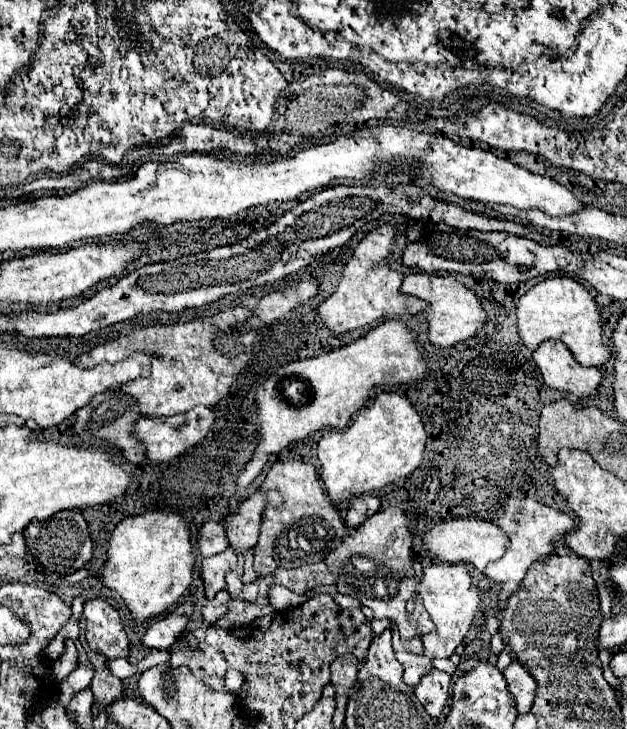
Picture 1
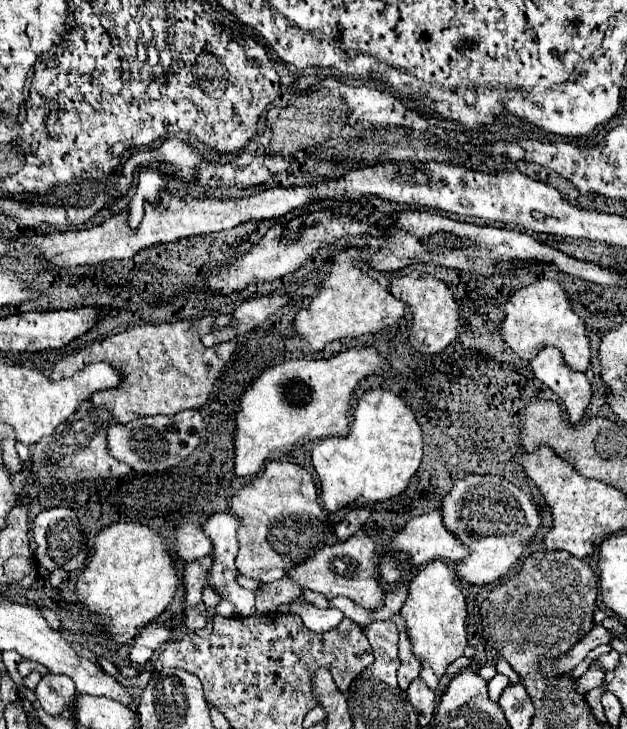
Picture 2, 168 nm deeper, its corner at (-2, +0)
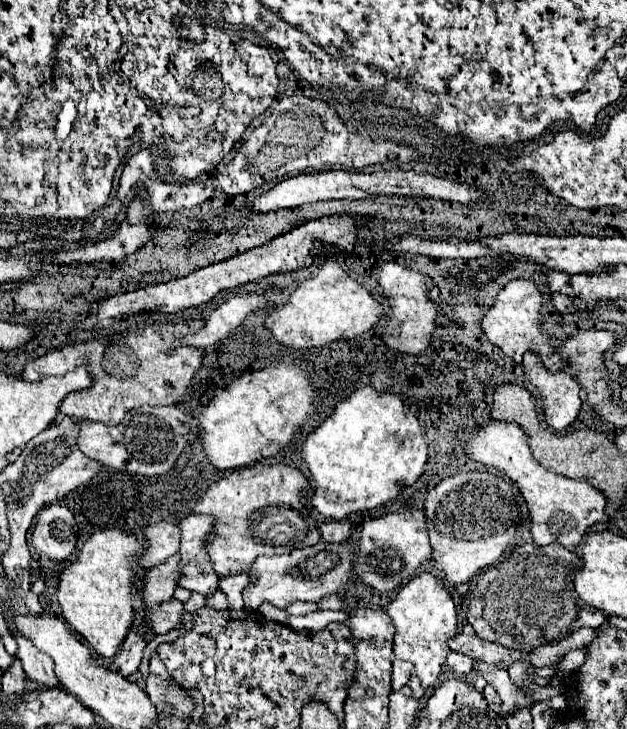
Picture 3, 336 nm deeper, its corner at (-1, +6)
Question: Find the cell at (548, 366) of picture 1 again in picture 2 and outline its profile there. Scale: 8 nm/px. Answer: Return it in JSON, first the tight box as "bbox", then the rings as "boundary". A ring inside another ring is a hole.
{"bbox":[530,346,592,422],"boundary":[[[546,346],[530,362],[530,366],[534,370],[534,376],[564,402],[568,420],[578,422],[592,400],[592,388],[586,374],[568,368],[562,352],[554,346]]]}

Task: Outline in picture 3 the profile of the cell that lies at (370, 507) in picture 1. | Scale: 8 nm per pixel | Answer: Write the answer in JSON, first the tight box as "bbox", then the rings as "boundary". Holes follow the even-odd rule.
{"bbox":[319,520,351,544],"boundary":[[[341,520],[341,522],[323,522],[319,526],[319,532],[321,532],[321,540],[333,542],[333,544],[341,544],[341,542],[345,542],[349,538],[351,524],[347,520]]]}

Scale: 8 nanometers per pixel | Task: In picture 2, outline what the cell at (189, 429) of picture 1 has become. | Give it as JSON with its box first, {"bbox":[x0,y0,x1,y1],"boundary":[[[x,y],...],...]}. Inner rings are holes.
{"bbox":[108,410,204,472],"boundary":[[[184,410],[176,416],[148,416],[128,424],[114,424],[108,428],[110,454],[138,472],[164,472],[182,462],[200,442],[204,418],[198,410]]]}

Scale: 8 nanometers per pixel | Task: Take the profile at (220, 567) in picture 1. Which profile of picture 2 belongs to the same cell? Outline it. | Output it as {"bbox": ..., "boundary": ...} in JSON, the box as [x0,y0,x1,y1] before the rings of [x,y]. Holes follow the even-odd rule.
{"bbox":[184,556,214,606],"boundary":[[[204,556],[202,560],[188,562],[184,568],[184,582],[186,582],[186,602],[188,606],[202,604],[202,590],[208,584],[208,574],[214,564],[212,556]]]}

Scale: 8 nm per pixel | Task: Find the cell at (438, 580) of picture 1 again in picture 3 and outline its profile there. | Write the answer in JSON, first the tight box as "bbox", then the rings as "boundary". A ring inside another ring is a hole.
{"bbox":[387,574,457,688],"boundary":[[[419,574],[399,590],[397,598],[387,606],[387,614],[395,626],[395,658],[413,664],[411,674],[421,680],[423,688],[433,686],[441,674],[441,664],[451,652],[447,640],[457,632],[457,608],[451,594],[443,588],[443,582],[437,576]]]}

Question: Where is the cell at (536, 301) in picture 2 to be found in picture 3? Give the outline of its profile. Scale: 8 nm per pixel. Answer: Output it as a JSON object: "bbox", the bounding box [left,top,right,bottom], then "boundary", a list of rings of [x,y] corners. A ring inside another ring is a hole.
{"bbox":[481,280,565,372],"boundary":[[[511,280],[495,298],[493,306],[481,320],[481,330],[485,338],[497,346],[503,354],[513,358],[513,362],[521,364],[521,358],[525,352],[533,352],[541,358],[543,366],[549,372],[557,372],[565,366],[565,362],[555,354],[555,348],[549,346],[549,336],[545,336],[539,328],[539,316],[541,316],[541,292],[537,286],[529,280]]]}

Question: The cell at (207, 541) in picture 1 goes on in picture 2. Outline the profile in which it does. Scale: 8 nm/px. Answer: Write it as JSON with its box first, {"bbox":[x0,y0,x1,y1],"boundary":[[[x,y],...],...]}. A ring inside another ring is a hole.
{"bbox":[176,524,214,562],"boundary":[[[184,524],[178,528],[178,538],[176,538],[176,552],[182,560],[192,562],[202,556],[208,556],[214,548],[212,540],[204,534],[200,526],[194,524]]]}

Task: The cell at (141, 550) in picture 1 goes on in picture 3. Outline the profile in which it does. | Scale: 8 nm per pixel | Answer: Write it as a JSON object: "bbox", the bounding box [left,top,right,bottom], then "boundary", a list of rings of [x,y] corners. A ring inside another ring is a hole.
{"bbox":[59,530,145,658],"boundary":[[[97,530],[79,550],[77,558],[63,568],[59,576],[59,606],[65,622],[83,642],[99,656],[111,658],[117,654],[125,634],[133,622],[133,592],[135,578],[131,564],[141,554],[145,544],[123,530]]]}

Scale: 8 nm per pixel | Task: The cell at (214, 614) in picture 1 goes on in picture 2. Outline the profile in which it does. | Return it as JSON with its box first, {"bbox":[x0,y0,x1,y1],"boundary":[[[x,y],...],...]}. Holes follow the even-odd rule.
{"bbox":[184,606,208,630],"boundary":[[[194,606],[194,608],[186,608],[186,618],[184,618],[184,624],[190,628],[190,630],[200,630],[200,628],[206,628],[208,624],[208,616],[206,616],[206,610],[200,612],[200,606]]]}

